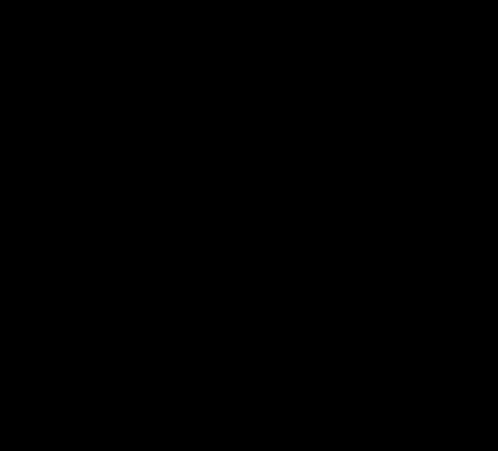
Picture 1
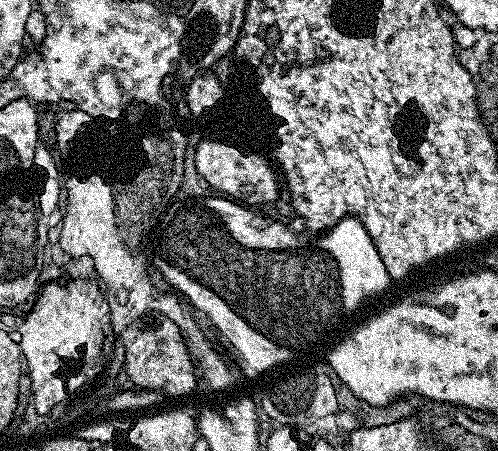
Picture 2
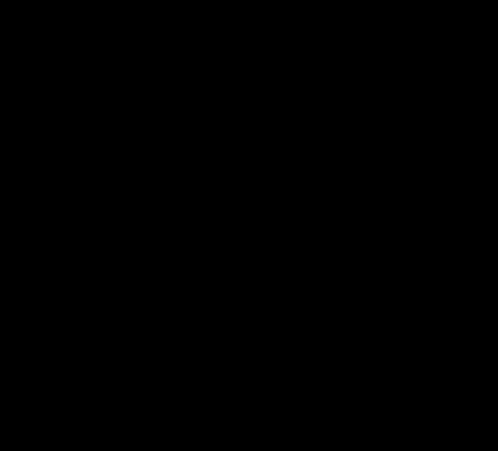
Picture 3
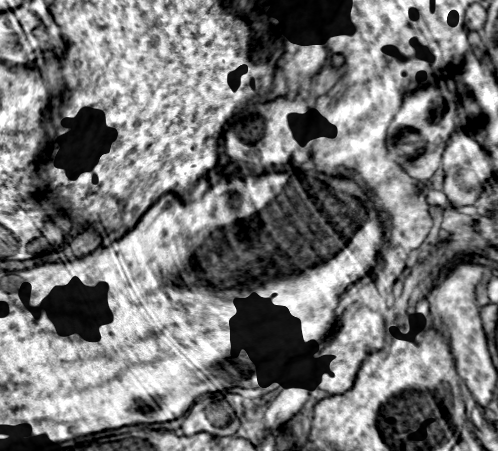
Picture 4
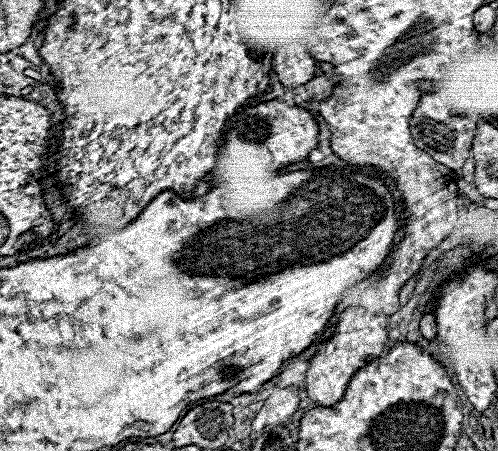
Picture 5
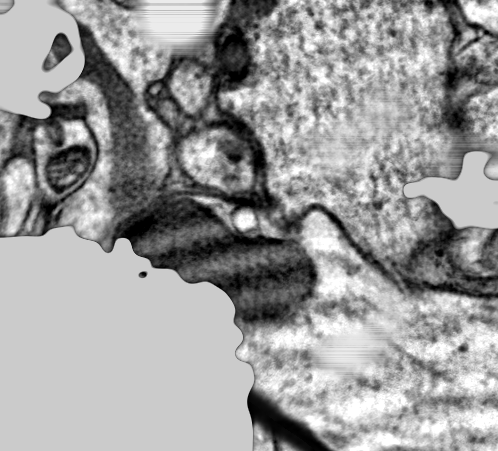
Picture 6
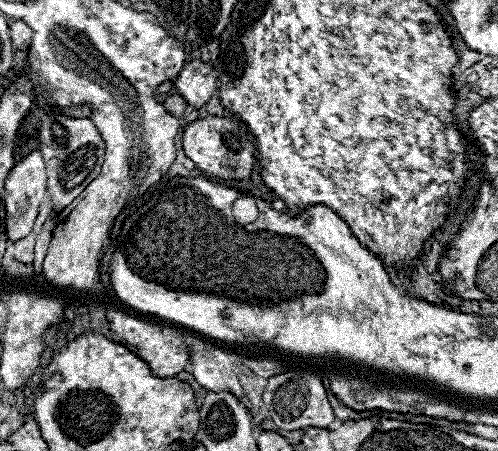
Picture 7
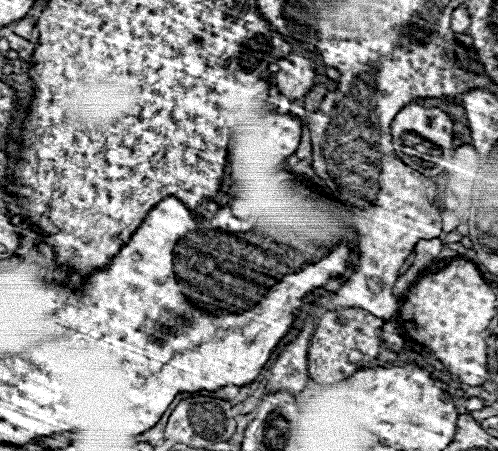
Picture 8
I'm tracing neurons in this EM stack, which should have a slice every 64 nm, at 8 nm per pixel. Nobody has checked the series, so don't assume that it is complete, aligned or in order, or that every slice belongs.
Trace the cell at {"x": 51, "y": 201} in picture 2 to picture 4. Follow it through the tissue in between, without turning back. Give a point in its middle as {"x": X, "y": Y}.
{"x": 468, "y": 168}

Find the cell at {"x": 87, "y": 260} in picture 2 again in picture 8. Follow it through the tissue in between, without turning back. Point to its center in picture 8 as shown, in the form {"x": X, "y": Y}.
{"x": 426, "y": 251}

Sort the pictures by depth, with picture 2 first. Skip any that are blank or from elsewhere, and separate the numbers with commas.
2, 8, 6, 7, 5, 4

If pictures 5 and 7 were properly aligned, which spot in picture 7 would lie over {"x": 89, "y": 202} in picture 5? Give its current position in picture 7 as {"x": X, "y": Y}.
{"x": 409, "y": 221}

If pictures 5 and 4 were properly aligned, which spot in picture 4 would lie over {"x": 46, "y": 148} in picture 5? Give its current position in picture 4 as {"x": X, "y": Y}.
{"x": 32, "y": 157}

